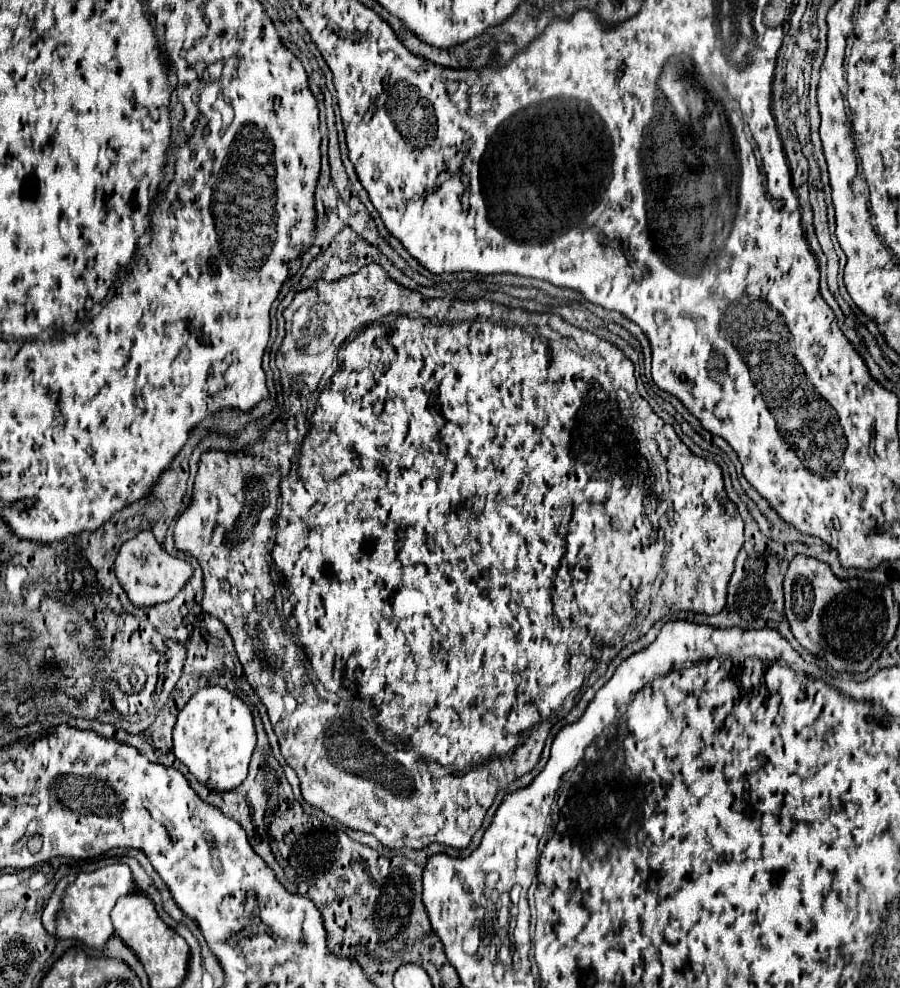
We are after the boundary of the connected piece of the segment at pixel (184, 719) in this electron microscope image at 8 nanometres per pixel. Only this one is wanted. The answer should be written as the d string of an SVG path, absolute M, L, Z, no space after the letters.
M205 687L197 691L179 713L175 729L175 757L211 791L231 791L239 787L247 773L255 749L255 723L249 705L223 687Z

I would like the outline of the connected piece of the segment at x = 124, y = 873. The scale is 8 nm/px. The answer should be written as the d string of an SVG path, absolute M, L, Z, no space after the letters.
M113 863L91 873L79 873L71 883L57 883L43 909L43 927L49 935L57 939L79 939L93 949L103 949L109 937L113 935L111 909L121 895L133 891L133 877L125 863Z

